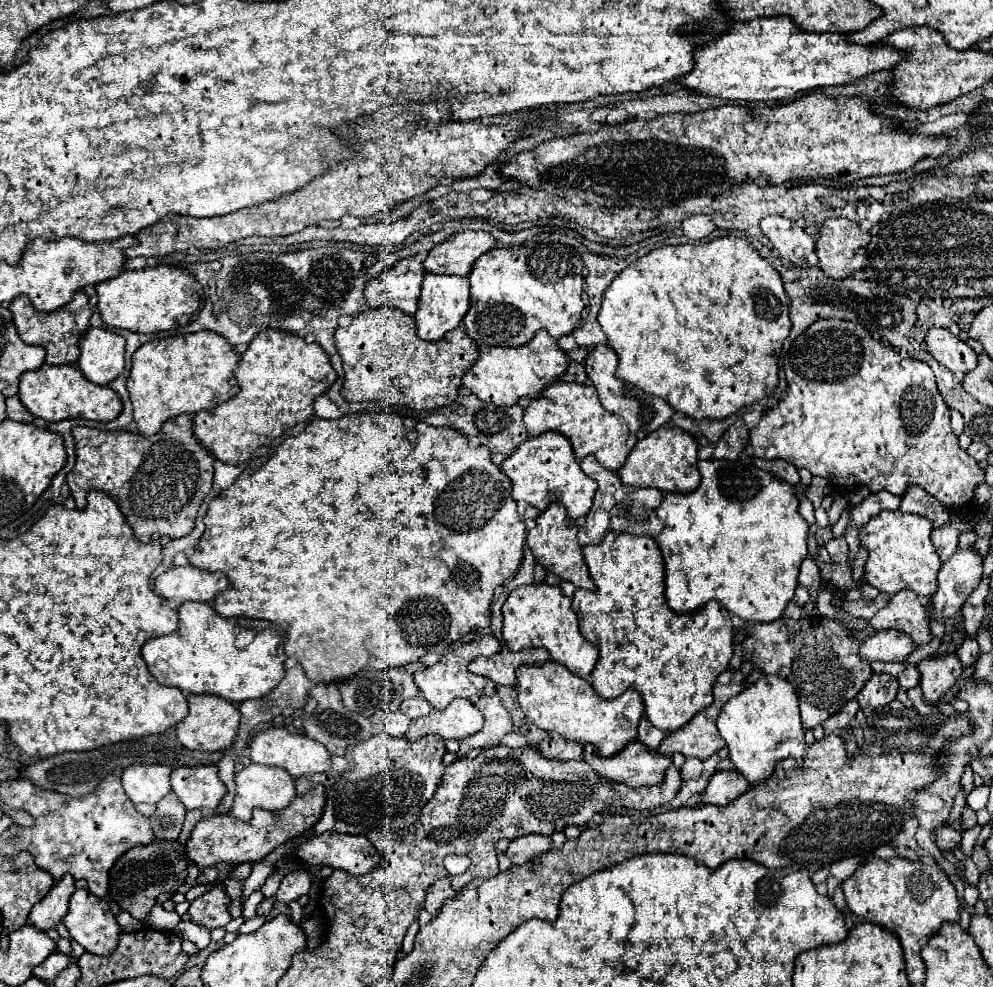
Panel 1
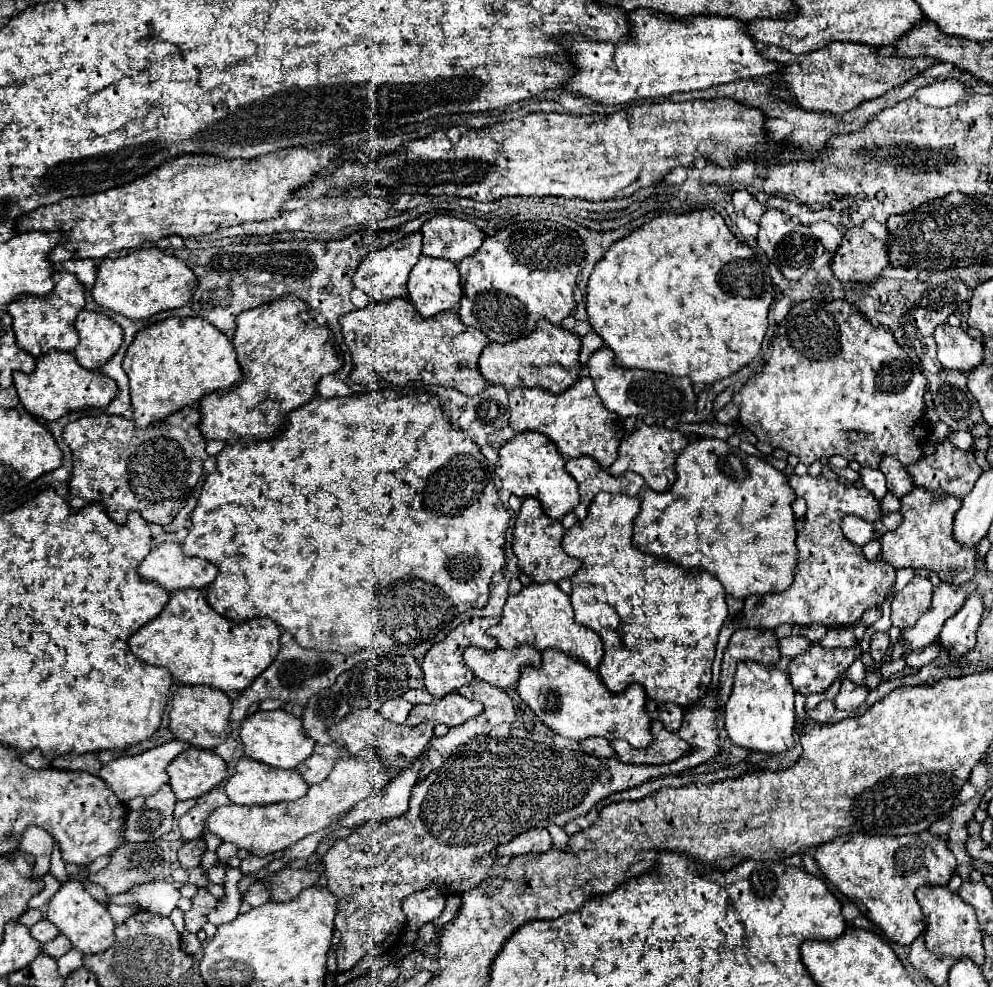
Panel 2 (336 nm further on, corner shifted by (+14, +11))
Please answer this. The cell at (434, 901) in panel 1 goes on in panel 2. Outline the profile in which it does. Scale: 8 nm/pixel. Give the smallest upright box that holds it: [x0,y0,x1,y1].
[404,888,446,928]

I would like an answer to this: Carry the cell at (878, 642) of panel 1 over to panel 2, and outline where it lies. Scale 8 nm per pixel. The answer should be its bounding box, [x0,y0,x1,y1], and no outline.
[902,582,966,652]

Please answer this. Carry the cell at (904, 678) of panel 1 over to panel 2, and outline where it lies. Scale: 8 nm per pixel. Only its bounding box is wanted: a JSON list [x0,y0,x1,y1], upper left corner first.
[904,646,940,668]

